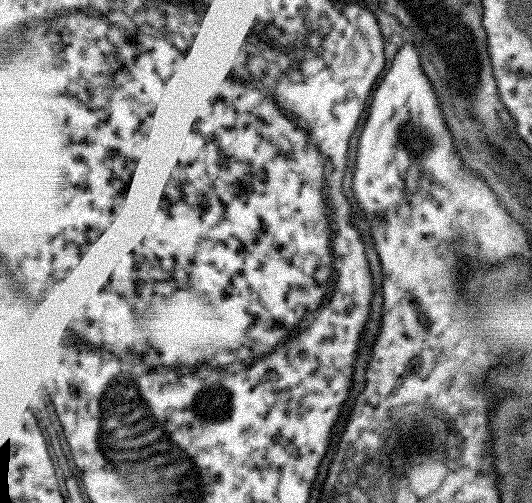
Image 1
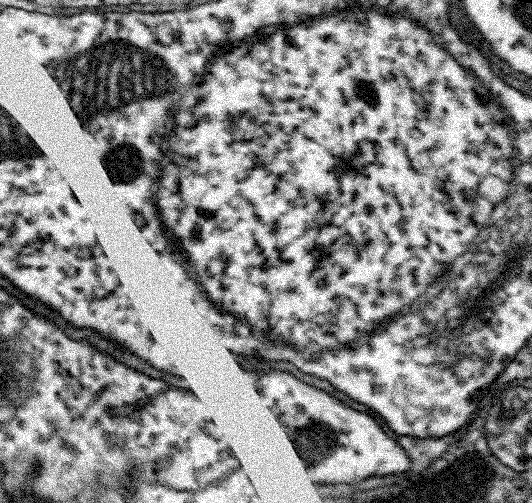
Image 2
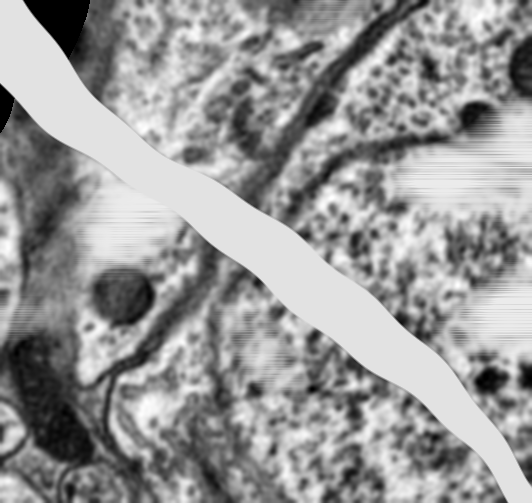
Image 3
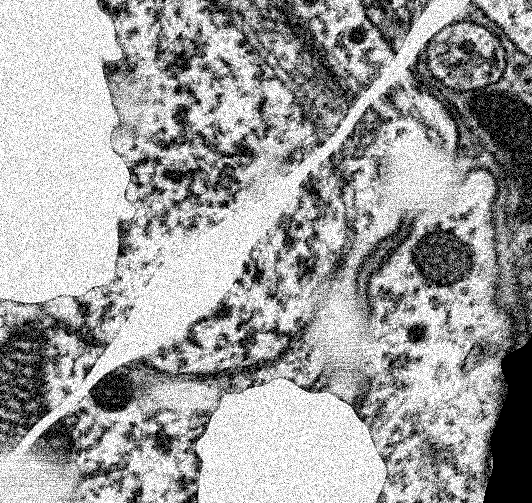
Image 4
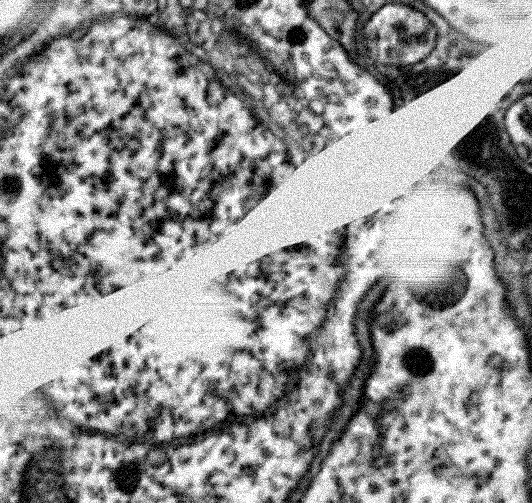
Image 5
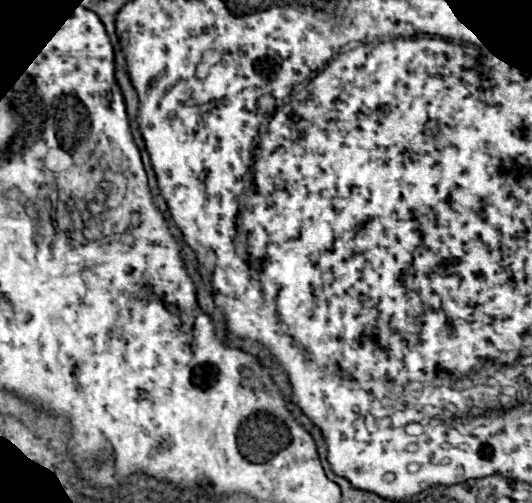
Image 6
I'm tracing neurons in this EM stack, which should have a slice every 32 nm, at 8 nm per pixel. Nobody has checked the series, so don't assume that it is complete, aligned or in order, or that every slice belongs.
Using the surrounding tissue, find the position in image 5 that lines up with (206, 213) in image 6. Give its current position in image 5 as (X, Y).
(281, 449)

